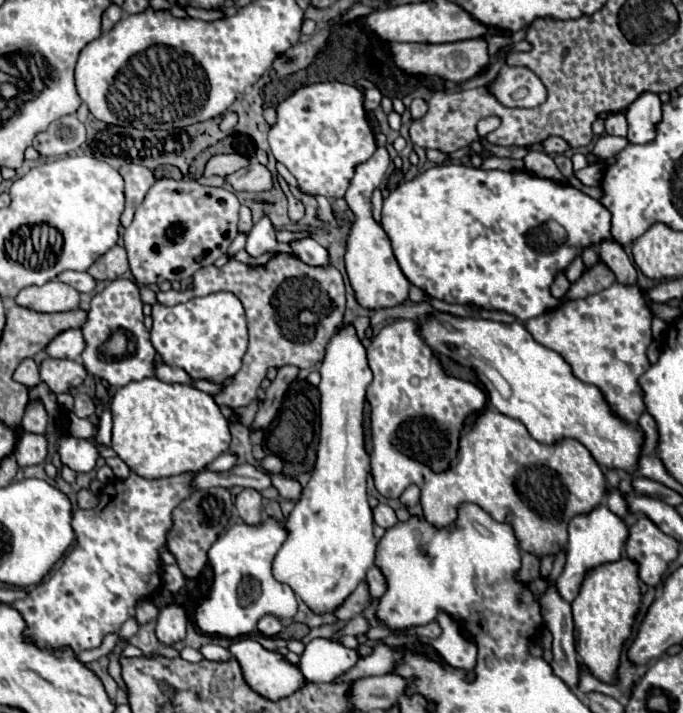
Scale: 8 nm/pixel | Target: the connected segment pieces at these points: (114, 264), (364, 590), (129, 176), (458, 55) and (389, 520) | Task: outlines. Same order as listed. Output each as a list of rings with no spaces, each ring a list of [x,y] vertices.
[[[120,246],[110,248],[104,256],[100,256],[88,270],[88,274],[94,280],[104,280],[104,282],[112,282],[116,278],[120,278],[124,272],[128,270],[128,260],[126,260],[126,250]]]
[[[360,582],[358,588],[344,600],[344,604],[336,608],[334,616],[336,616],[338,620],[342,620],[342,622],[348,622],[352,616],[360,614],[368,604],[370,604],[368,586],[366,586],[366,582]]]
[[[122,166],[120,174],[124,178],[124,192],[126,192],[126,210],[122,214],[122,226],[128,228],[134,216],[134,210],[138,208],[138,204],[144,200],[148,188],[156,182],[152,170],[144,168],[144,166]]]
[[[472,38],[452,44],[390,44],[396,64],[408,74],[440,76],[452,82],[464,82],[478,76],[488,66],[488,42],[486,38]]]
[[[378,504],[378,506],[374,508],[374,522],[376,522],[378,526],[382,526],[382,528],[390,528],[390,526],[394,526],[398,520],[396,520],[396,514],[394,514],[394,510],[392,510],[390,506]]]

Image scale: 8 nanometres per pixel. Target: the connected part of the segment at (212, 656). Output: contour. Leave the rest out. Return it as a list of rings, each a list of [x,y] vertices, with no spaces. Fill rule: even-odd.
[[[204,644],[200,648],[200,652],[202,652],[202,656],[206,660],[212,660],[212,662],[228,662],[228,660],[232,660],[232,654],[226,648],[218,646],[218,644]]]

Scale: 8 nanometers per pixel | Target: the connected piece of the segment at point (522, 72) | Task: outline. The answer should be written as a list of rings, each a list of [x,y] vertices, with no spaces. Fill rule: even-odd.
[[[504,65],[488,92],[508,108],[534,108],[546,100],[546,88],[528,68]]]

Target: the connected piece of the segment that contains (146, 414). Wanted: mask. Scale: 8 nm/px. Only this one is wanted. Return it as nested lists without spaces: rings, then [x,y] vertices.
[[[154,376],[140,382],[130,382],[116,390],[110,412],[114,420],[112,448],[134,474],[144,478],[168,478],[186,472],[200,472],[214,458],[224,454],[230,444],[230,424],[220,412],[220,406],[210,394],[188,384],[166,384]]]

